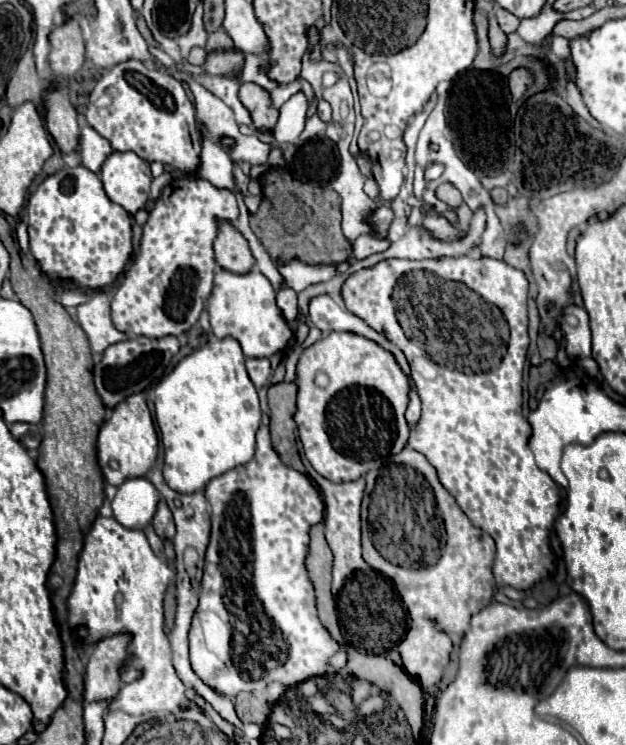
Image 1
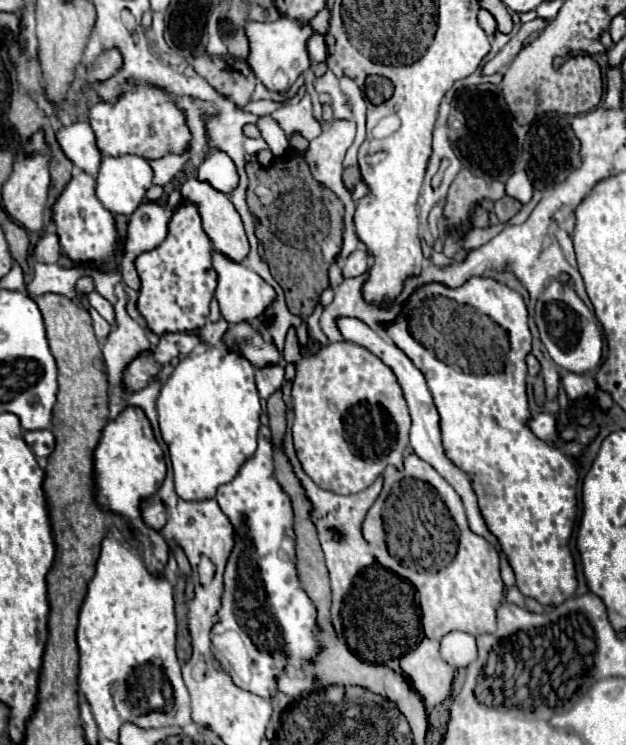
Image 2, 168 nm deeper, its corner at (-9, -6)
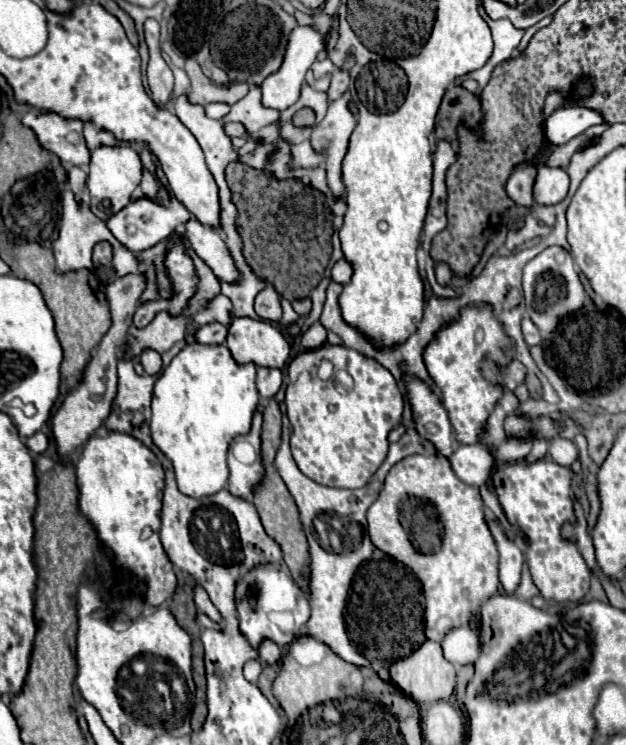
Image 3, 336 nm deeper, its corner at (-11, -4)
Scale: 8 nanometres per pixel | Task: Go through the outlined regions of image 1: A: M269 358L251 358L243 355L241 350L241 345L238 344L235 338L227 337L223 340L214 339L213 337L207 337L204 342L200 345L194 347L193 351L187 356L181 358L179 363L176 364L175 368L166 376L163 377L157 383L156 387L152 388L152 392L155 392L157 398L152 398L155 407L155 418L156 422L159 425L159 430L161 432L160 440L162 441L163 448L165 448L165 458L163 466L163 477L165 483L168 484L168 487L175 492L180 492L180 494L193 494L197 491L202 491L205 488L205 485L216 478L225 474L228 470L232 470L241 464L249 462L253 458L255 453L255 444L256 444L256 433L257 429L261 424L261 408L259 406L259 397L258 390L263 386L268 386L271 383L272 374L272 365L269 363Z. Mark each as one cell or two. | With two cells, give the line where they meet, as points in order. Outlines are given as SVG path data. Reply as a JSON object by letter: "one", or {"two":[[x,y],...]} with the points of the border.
{"A":{"two":[[246,357],[245,369],[256,389]]}}

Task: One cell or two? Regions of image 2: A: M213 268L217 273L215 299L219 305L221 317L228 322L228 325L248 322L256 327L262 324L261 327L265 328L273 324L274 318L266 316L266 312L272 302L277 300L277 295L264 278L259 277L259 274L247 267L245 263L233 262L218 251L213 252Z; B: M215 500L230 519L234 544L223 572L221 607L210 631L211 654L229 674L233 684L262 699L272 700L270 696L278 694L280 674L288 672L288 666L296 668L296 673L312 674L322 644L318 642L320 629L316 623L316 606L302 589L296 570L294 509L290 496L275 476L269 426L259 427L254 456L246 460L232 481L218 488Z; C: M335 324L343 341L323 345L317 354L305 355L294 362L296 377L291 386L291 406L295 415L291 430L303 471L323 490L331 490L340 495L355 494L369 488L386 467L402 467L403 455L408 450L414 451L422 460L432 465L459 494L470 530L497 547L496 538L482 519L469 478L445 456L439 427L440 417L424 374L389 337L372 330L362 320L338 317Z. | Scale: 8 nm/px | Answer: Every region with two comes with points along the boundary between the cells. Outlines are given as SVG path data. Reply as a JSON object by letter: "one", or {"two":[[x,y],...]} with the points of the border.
{"A":"one","B":"one","C":{"two":[[343,341],[352,341],[369,349],[390,368],[397,379],[410,417],[409,449]]}}

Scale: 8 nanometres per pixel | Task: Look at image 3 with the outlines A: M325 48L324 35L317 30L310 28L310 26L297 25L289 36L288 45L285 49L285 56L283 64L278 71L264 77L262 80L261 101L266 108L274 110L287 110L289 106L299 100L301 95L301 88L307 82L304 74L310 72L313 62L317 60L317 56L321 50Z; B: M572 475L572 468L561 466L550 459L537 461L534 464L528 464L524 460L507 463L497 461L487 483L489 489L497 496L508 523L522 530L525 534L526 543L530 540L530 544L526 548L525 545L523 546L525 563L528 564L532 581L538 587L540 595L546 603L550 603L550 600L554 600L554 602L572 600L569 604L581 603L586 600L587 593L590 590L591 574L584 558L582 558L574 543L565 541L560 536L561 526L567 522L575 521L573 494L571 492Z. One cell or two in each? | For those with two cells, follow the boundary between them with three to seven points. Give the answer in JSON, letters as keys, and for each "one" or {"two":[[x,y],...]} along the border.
{"A":"one","B":"one"}

